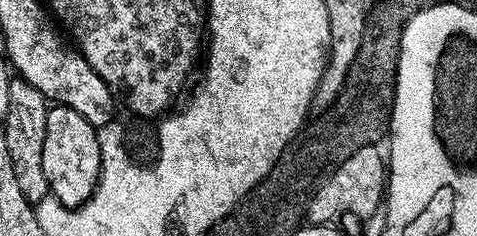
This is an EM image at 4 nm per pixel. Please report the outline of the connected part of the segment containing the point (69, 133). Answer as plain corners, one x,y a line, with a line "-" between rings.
66,104
52,105
45,120
45,152
41,152
41,164
45,164
48,191
56,200
70,207
84,206
99,185
99,173
103,167
96,127
91,126
89,120
85,120
85,116
81,116
81,112
77,112
73,107

